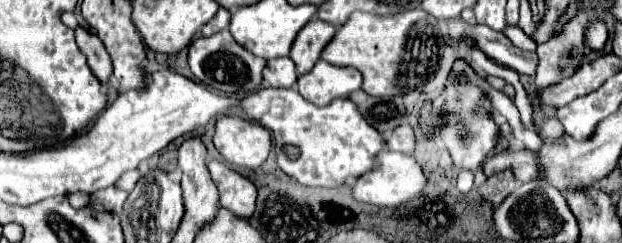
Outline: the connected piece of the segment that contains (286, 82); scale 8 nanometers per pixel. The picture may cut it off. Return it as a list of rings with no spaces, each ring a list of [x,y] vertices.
[[[290,58],[268,60],[264,68],[264,84],[272,88],[292,88],[296,84],[296,66]]]

